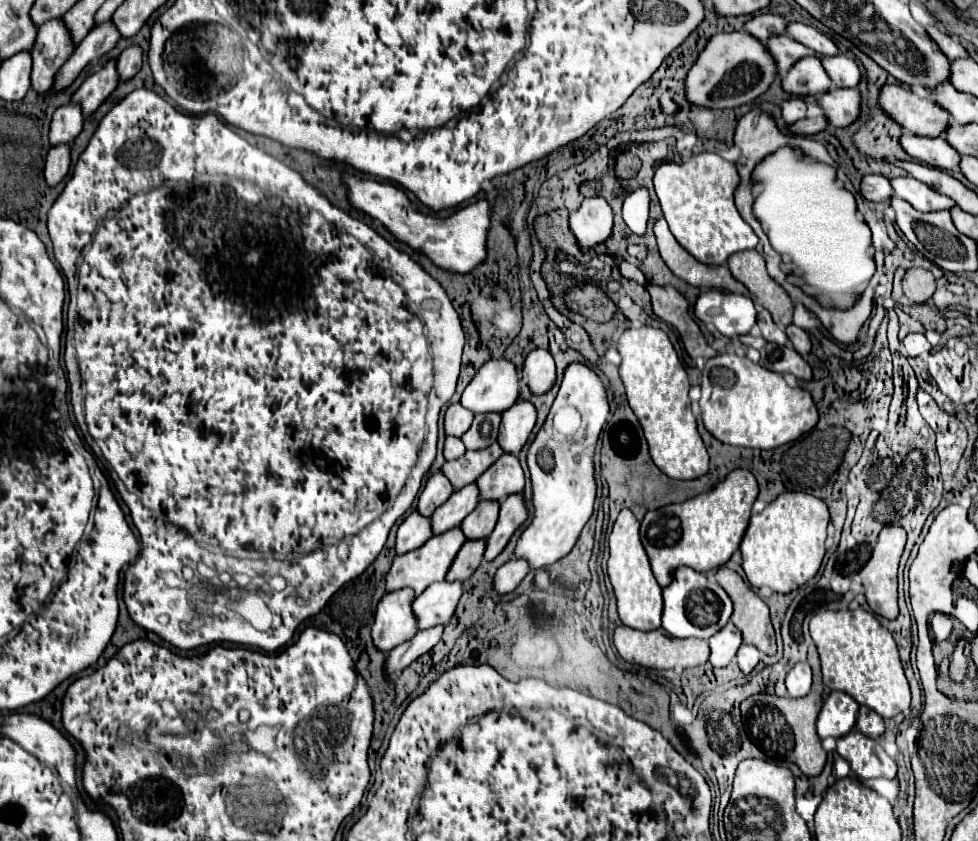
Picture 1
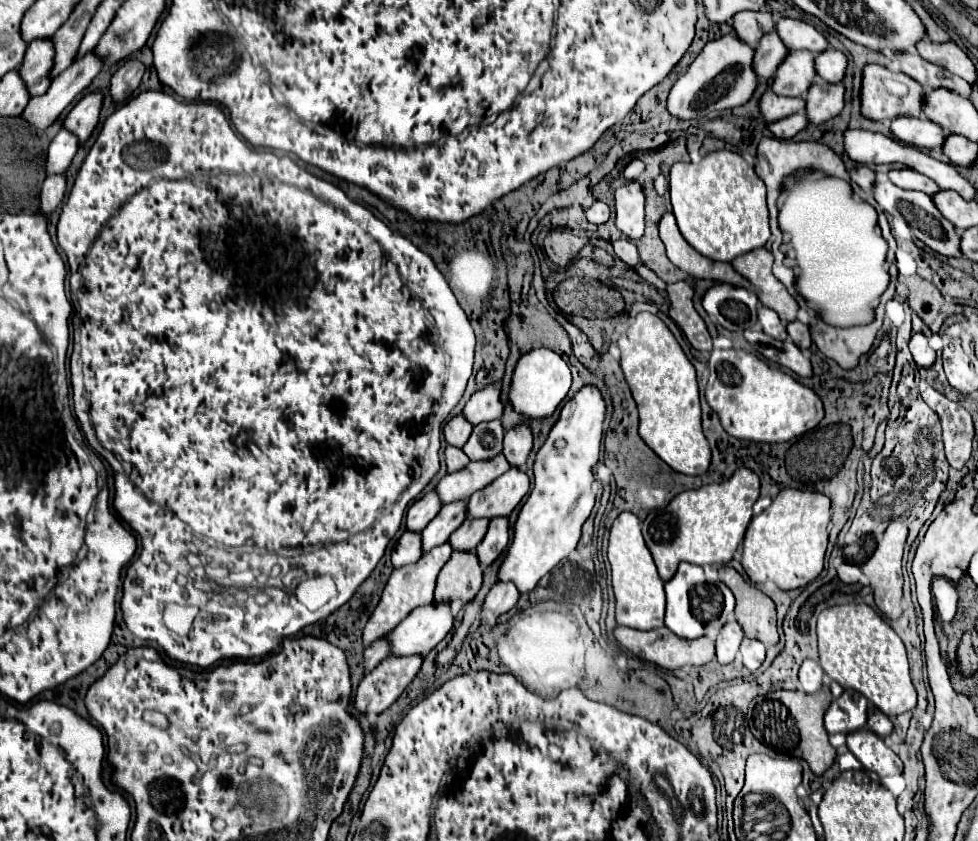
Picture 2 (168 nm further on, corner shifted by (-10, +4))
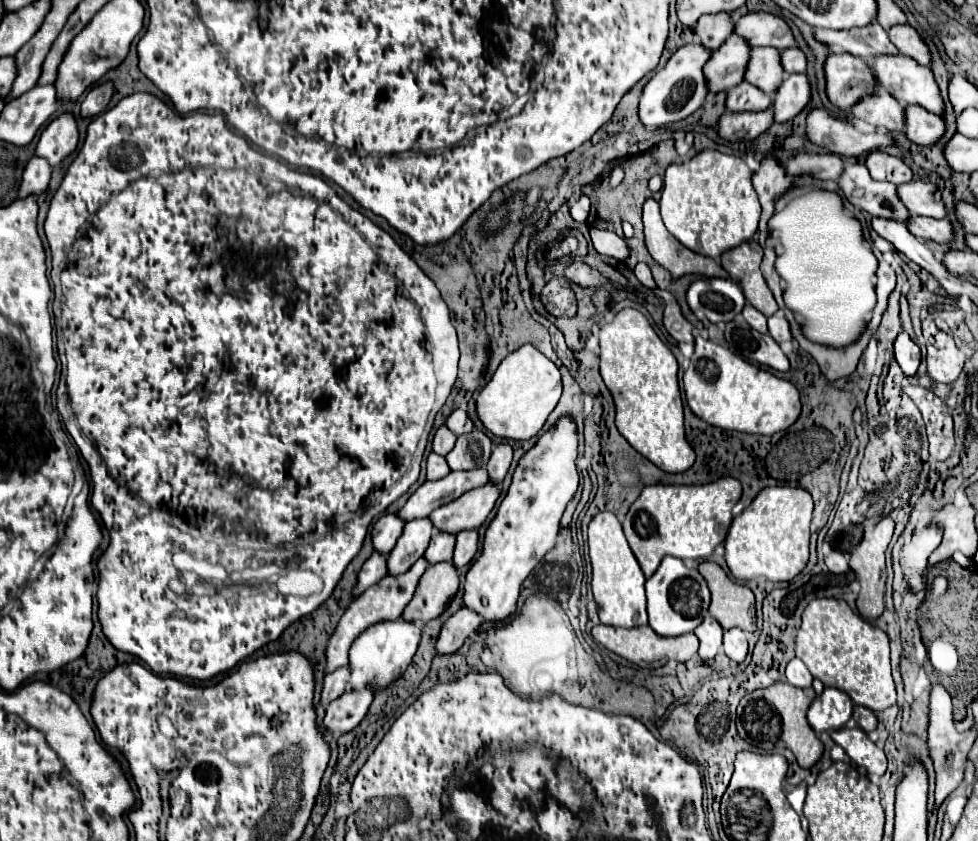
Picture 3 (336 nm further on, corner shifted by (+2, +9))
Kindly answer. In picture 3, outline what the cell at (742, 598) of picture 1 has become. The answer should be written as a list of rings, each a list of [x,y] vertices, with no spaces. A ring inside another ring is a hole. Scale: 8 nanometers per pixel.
[[[713,561],[699,565],[709,589],[711,589],[711,615],[721,623],[725,631],[739,627],[743,631],[757,629],[755,617],[755,595],[749,587],[735,583],[729,575]]]

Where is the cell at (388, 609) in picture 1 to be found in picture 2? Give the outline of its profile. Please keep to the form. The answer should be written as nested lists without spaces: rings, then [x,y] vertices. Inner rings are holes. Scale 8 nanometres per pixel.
[[[385,638],[373,642],[373,644],[365,650],[365,656],[363,656],[363,662],[361,662],[365,674],[369,674],[371,670],[375,670],[375,666],[377,666],[383,658],[387,658],[387,640],[385,640]]]

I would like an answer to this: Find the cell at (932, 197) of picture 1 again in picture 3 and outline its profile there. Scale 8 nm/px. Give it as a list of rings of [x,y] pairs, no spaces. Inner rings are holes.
[[[869,153],[865,165],[871,177],[877,181],[889,181],[895,185],[913,181],[913,171],[899,157],[893,157],[887,153]]]

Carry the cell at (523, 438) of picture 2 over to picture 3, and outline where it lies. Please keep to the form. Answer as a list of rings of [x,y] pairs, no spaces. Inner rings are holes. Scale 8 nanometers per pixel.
[[[497,443],[493,447],[491,459],[487,463],[487,471],[489,471],[489,479],[495,483],[501,483],[509,471],[513,459],[513,447],[509,443]]]

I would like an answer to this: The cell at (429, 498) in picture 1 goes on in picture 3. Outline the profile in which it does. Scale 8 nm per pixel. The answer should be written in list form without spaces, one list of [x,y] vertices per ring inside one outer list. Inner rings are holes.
[[[385,513],[377,519],[377,523],[373,525],[373,547],[375,551],[385,551],[389,553],[397,539],[401,537],[405,527],[405,521],[397,515],[397,513]]]

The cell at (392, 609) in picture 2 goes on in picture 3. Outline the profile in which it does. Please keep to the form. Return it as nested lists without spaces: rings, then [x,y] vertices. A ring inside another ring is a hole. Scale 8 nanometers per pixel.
[[[421,557],[417,559],[409,571],[399,573],[399,575],[385,575],[379,583],[371,585],[367,591],[363,591],[345,611],[345,615],[341,617],[335,633],[331,635],[329,641],[329,649],[327,649],[327,673],[335,671],[339,665],[347,665],[349,661],[349,649],[353,645],[353,641],[373,623],[383,621],[383,619],[399,619],[403,615],[403,609],[407,607],[407,603],[413,599],[413,593],[417,589],[417,583],[421,579],[421,575],[427,569],[427,559]]]

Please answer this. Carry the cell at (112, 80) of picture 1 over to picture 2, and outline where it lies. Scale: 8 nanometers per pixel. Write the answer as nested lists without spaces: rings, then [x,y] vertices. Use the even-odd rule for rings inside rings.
[[[99,92],[87,94],[77,102],[77,106],[63,120],[63,128],[71,130],[71,134],[79,138],[79,144],[85,144],[91,132],[95,130],[101,104],[103,104],[103,96]]]

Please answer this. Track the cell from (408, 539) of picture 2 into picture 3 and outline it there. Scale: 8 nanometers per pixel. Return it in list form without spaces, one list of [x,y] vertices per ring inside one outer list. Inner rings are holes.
[[[373,553],[367,561],[365,561],[365,565],[363,565],[363,569],[359,571],[359,583],[357,583],[357,587],[353,589],[353,593],[355,595],[361,595],[369,585],[373,585],[375,581],[379,581],[379,579],[383,579],[385,575],[387,575],[387,553]]]

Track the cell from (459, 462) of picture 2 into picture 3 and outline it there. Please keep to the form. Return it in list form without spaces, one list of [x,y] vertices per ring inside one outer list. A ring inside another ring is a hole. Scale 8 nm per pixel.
[[[431,453],[427,457],[427,479],[441,479],[445,475],[449,475],[449,465],[445,461],[443,455],[437,455],[437,453]]]

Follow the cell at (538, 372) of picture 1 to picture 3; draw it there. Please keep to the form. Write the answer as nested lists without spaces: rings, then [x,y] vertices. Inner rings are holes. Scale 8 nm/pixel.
[[[523,345],[517,351],[509,353],[493,379],[483,387],[477,399],[477,413],[485,429],[503,439],[531,439],[535,437],[547,415],[555,409],[561,397],[561,373],[557,365],[539,353],[533,345]]]

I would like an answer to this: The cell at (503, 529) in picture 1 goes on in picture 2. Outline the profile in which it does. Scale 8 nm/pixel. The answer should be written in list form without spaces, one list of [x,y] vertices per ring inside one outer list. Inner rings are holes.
[[[493,518],[489,522],[485,538],[475,548],[475,554],[477,554],[479,562],[489,566],[495,558],[501,556],[501,552],[507,546],[507,542],[509,542],[509,524],[507,524],[507,518]]]

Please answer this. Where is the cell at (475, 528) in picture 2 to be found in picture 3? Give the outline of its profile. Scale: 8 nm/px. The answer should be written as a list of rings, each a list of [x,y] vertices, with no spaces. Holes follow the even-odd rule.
[[[435,531],[431,537],[431,543],[425,551],[425,557],[427,557],[429,565],[433,565],[439,561],[451,561],[453,551],[455,551],[455,535],[445,533],[445,531]]]

